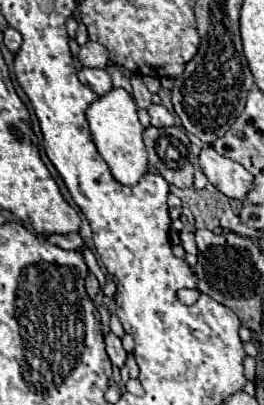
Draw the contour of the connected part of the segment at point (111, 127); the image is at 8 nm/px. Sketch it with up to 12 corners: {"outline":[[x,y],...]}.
{"outline":[[111,88],[89,104],[91,138],[121,184],[147,172],[133,96]]}

